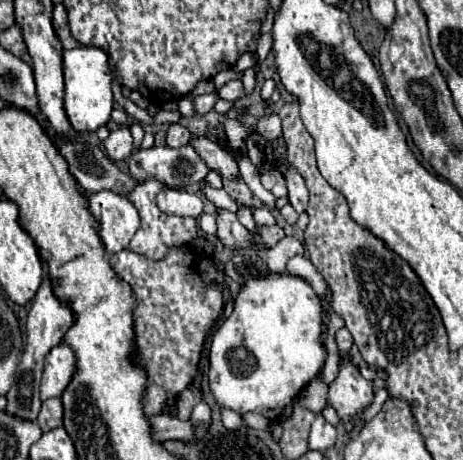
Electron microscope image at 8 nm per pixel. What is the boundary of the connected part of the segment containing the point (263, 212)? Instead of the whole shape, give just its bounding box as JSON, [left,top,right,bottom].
[253,207,275,227]

